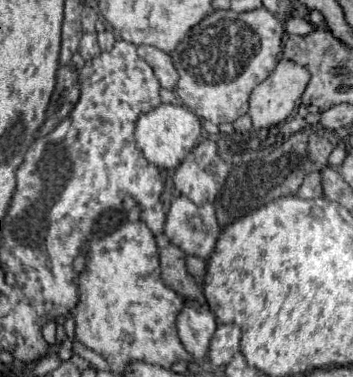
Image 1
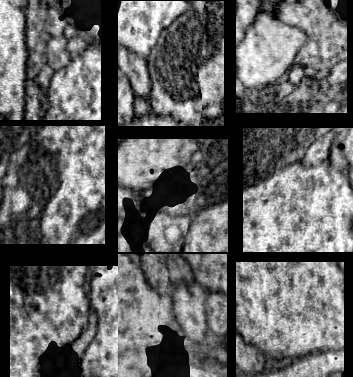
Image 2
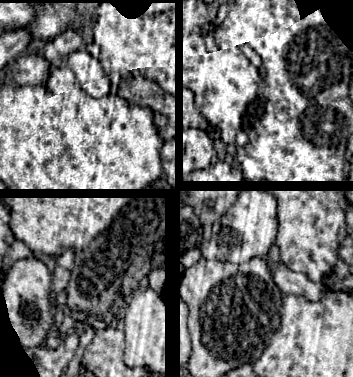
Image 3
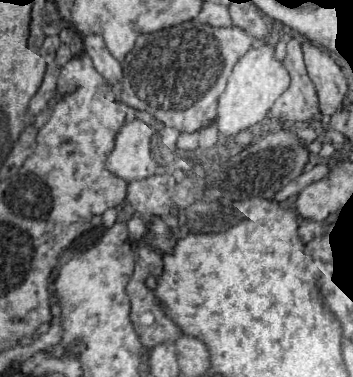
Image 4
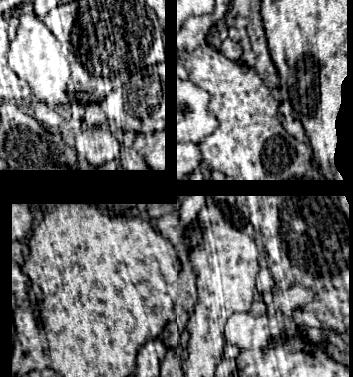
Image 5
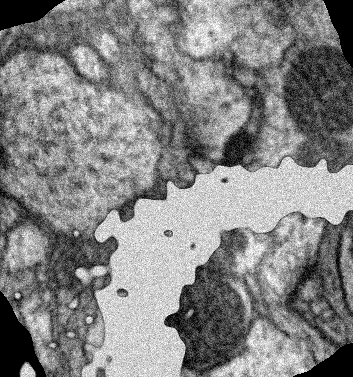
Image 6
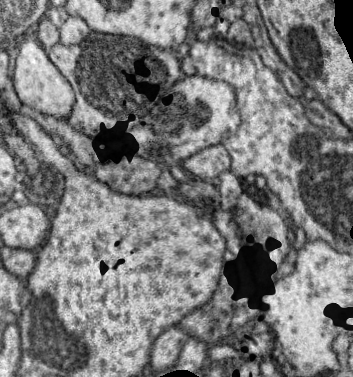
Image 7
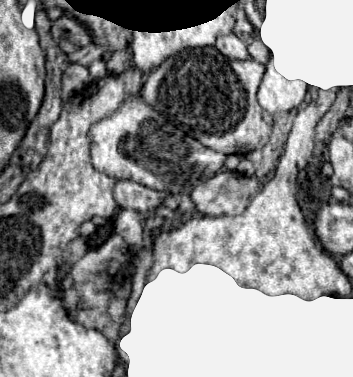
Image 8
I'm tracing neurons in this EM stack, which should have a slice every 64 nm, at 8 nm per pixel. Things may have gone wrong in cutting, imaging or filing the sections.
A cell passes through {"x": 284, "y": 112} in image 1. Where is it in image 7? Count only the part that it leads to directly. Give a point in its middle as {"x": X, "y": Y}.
{"x": 38, "y": 83}

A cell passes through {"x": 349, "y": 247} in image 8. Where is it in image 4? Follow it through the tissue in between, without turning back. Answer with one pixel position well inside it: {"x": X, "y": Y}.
{"x": 335, "y": 191}

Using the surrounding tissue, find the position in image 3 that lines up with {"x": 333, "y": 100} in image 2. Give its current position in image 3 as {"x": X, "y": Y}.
{"x": 67, "y": 306}

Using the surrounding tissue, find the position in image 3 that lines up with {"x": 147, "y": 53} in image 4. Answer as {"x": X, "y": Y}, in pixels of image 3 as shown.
{"x": 267, "y": 315}

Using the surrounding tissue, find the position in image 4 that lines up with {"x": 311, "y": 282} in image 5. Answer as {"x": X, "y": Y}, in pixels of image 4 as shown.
{"x": 0, "y": 304}

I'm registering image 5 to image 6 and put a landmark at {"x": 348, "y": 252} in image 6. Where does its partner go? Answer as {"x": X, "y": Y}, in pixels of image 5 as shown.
{"x": 282, "y": 59}

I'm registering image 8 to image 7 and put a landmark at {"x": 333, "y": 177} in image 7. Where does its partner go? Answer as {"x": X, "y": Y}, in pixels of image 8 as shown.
{"x": 5, "y": 238}

